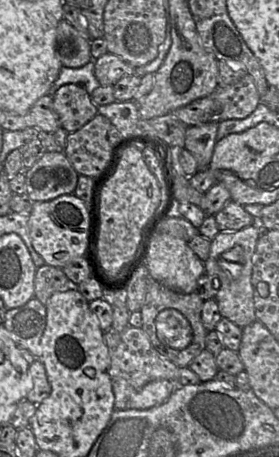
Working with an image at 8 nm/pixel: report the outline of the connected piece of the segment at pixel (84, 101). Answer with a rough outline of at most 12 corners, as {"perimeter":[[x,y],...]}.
{"perimeter":[[69,83],[53,95],[60,127],[72,133],[98,108],[79,84]]}

